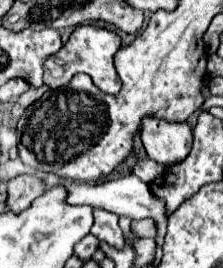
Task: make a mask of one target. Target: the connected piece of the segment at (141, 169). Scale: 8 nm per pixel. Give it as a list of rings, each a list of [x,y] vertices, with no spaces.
[[[143,160],[143,162],[139,162],[139,164],[135,164],[135,168],[133,168],[133,174],[137,176],[137,178],[141,178],[143,182],[147,182],[147,184],[151,184],[157,176],[161,176],[163,174],[163,166],[161,164],[153,164],[153,160]]]

